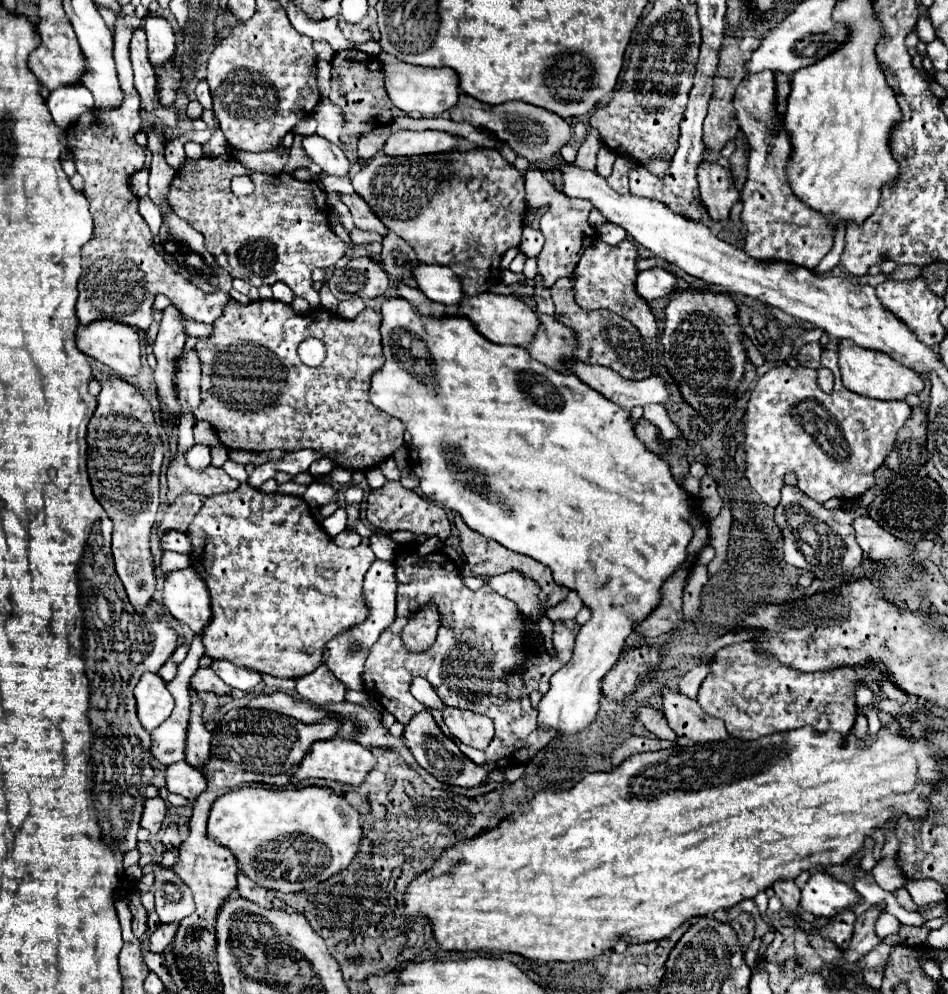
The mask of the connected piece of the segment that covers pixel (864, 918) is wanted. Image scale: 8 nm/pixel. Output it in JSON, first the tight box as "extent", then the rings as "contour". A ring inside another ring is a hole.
{"extent":[844,908,880,964],"contour":[[[872,908],[872,910],[858,916],[856,926],[854,926],[854,934],[852,934],[852,942],[844,950],[846,964],[854,964],[858,958],[862,958],[866,952],[874,950],[880,944],[880,938],[874,932],[874,922],[876,922],[878,914],[880,914],[878,908]]]}

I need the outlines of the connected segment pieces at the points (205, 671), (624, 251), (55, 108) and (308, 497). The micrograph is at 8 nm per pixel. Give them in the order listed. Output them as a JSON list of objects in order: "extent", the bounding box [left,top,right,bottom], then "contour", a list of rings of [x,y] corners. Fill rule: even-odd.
[{"extent":[190,666,232,694],"contour":[[[204,666],[200,668],[192,680],[190,680],[190,686],[198,692],[214,692],[214,694],[230,694],[232,688],[226,686],[212,670],[212,666]]]},{"extent":[572,238,658,338],"contour":[[[626,238],[626,240],[622,240],[616,246],[610,246],[610,244],[602,242],[602,240],[596,240],[596,244],[586,250],[586,256],[584,258],[576,266],[576,272],[574,272],[576,278],[572,280],[574,290],[576,290],[576,302],[584,310],[598,310],[598,308],[612,310],[618,316],[630,320],[640,330],[642,336],[654,338],[658,334],[656,318],[650,312],[650,306],[634,290],[634,282],[636,282],[636,276],[638,276],[638,268],[636,268],[636,246],[632,244],[632,240]],[[588,252],[594,252],[594,256],[588,254]]]},{"extent":[46,86,94,128],"contour":[[[64,86],[52,90],[46,104],[54,124],[60,128],[70,128],[82,112],[94,108],[94,98],[84,86]]]},{"extent":[302,482,338,508],"contour":[[[312,482],[308,488],[306,488],[306,494],[302,496],[306,500],[306,504],[310,508],[320,508],[328,502],[336,502],[338,500],[338,492],[328,486],[328,484],[322,484],[322,482]]]}]

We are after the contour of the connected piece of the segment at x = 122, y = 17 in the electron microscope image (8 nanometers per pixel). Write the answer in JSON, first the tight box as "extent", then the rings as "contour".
{"extent":[68,4,230,330],"contour":[[[120,4],[120,14],[114,24],[114,60],[118,66],[118,78],[124,90],[124,102],[120,108],[110,110],[110,120],[90,120],[88,128],[70,128],[68,150],[72,152],[76,172],[84,178],[84,196],[90,202],[90,214],[94,218],[92,240],[82,248],[84,278],[78,282],[76,316],[80,324],[92,320],[110,318],[126,322],[140,330],[148,330],[152,324],[154,296],[161,293],[190,320],[212,324],[230,300],[228,292],[204,292],[190,280],[182,278],[152,246],[152,232],[138,214],[138,198],[130,190],[130,176],[144,166],[144,148],[136,144],[134,136],[142,130],[140,96],[134,88],[132,64],[130,64],[130,36],[132,30],[142,26],[142,20],[134,12],[134,4]]]}

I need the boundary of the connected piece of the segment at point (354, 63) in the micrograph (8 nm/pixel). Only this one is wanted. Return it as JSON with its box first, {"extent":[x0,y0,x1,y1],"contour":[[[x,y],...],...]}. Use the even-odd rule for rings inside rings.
{"extent":[330,50,404,132],"contour":[[[348,50],[348,52],[338,52],[332,58],[332,92],[330,100],[340,106],[346,114],[346,122],[356,126],[358,132],[368,132],[380,126],[390,124],[394,118],[404,116],[388,98],[384,90],[384,70],[376,58],[364,52]]]}

